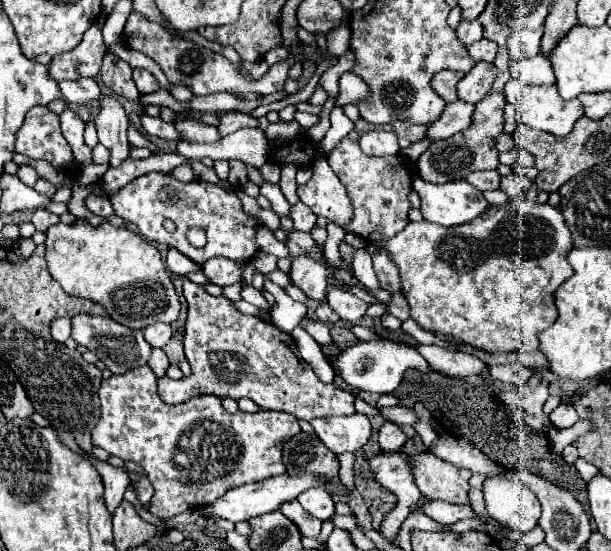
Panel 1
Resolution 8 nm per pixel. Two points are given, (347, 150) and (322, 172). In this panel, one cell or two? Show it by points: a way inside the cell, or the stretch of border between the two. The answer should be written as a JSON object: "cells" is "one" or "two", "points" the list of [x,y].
{"cells":"two","points":[[328,156],[329,166],[333,168],[335,174],[339,177],[352,204],[353,213],[351,221],[343,227]]}

